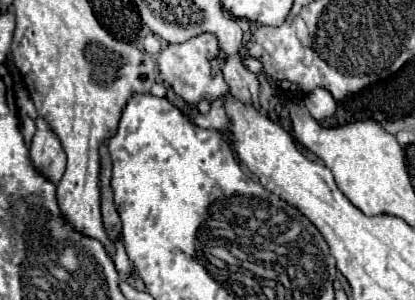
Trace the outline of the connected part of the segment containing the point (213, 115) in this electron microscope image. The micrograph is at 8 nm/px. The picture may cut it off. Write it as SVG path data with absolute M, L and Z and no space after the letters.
M213 102L207 116L195 116L193 124L199 126L199 128L215 128L215 130L221 130L221 132L229 130L229 118L227 118L221 102Z

